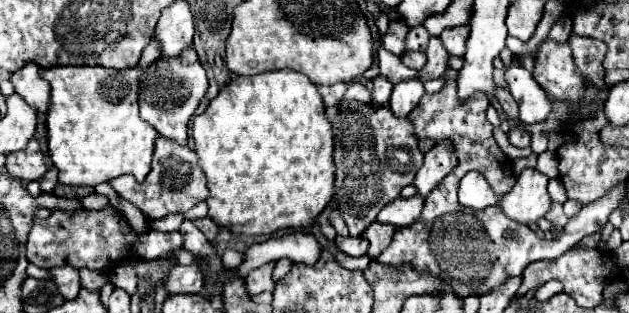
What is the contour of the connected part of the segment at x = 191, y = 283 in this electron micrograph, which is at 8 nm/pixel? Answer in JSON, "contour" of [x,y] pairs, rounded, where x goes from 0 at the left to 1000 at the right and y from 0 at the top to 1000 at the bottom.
{"contour":[[[313,843],[304,850],[275,850],[266,901],[266,927],[272,939],[320,939],[323,933],[323,869]]]}

